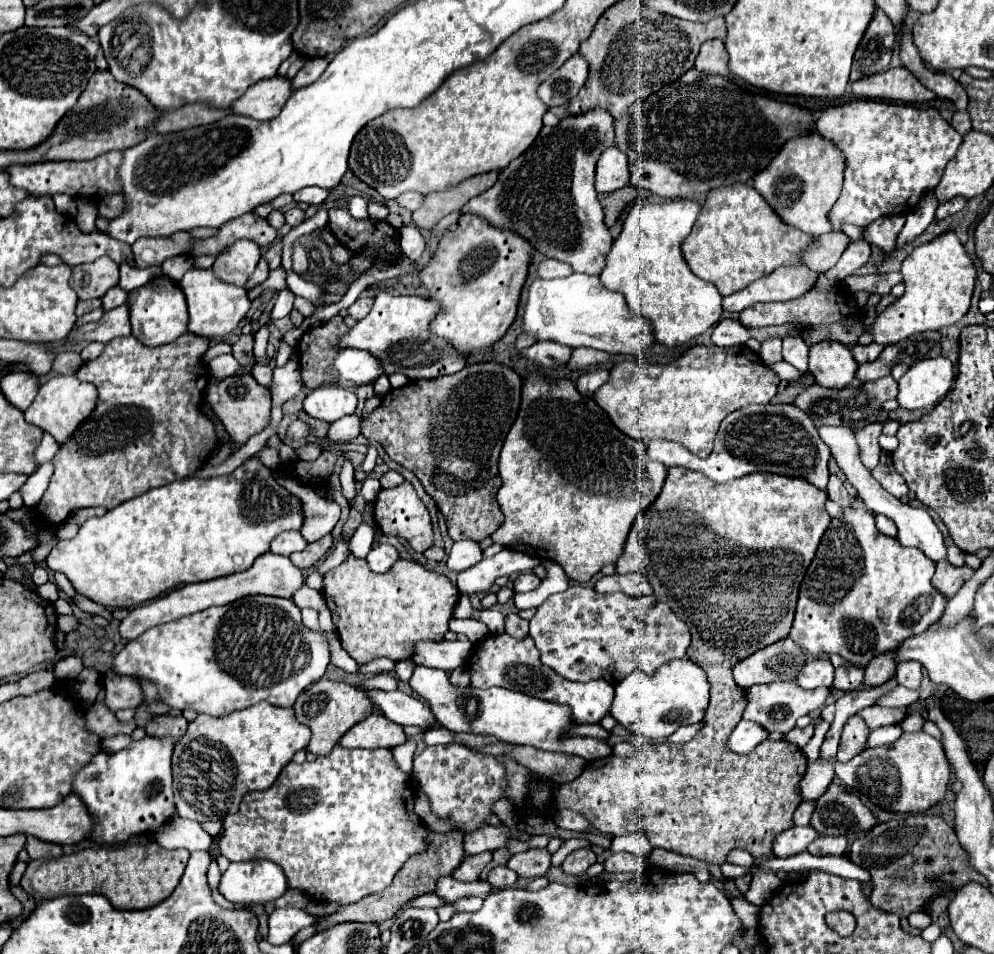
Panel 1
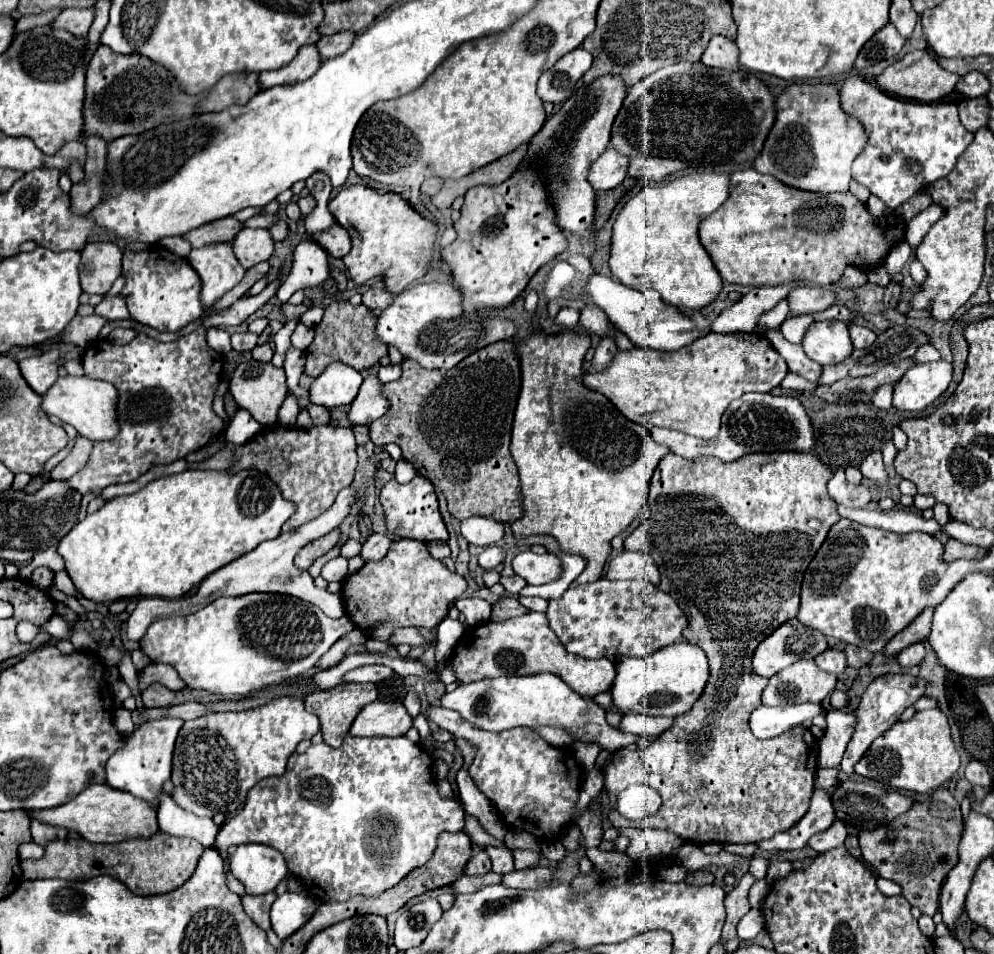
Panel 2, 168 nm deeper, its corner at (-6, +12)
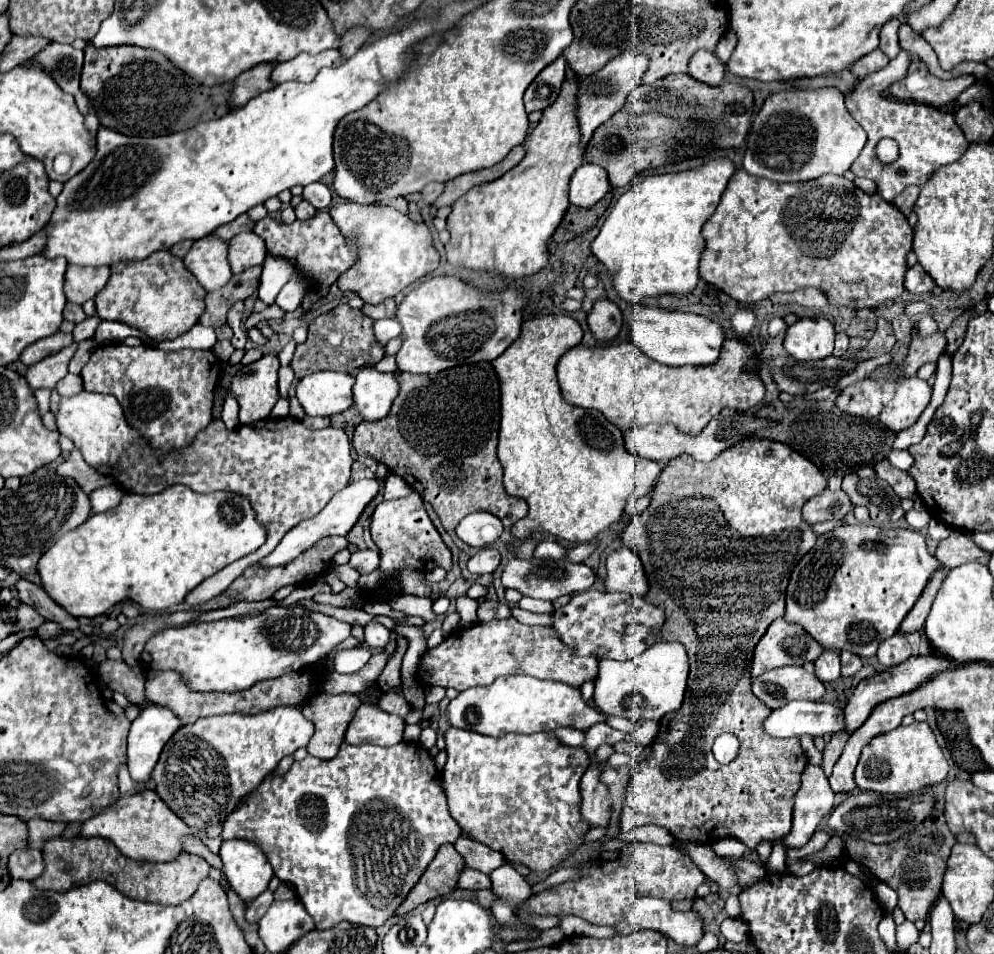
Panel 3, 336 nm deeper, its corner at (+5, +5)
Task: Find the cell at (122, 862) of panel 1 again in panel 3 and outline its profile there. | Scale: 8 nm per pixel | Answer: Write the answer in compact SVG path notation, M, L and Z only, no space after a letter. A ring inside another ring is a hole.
M73 837L73 839L51 839L43 847L43 859L45 859L45 873L33 881L37 889L49 889L49 891L69 891L79 885L87 885L91 881L107 881L115 889L119 889L123 895L137 899L137 901L149 901L149 903L161 903L161 905L177 905L183 903L197 891L199 883L209 875L209 865L205 859L197 855L179 855L179 859L171 863L149 863L149 861L135 861L121 855L121 851L107 839L101 837Z

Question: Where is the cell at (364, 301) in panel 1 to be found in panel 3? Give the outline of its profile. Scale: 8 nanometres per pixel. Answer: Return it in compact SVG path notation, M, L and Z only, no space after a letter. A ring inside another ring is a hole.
M379 303L379 305L363 305L361 309L367 317L371 319L385 319L385 317L391 317L391 311L389 311L389 305L387 303Z

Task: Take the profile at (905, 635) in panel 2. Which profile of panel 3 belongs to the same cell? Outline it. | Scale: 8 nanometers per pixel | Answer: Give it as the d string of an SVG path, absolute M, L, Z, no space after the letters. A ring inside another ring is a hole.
M939 569L939 571L935 571L935 575L929 579L927 587L923 589L923 595L917 599L915 607L913 607L913 609L909 611L909 615L903 619L899 633L915 633L915 631L919 631L919 629L923 627L923 623L925 623L925 619L927 619L927 615L929 615L931 603L933 603L933 599L935 599L935 593L937 593L937 589L941 587L941 583L943 583L943 579L947 577L947 573L949 573L949 569Z

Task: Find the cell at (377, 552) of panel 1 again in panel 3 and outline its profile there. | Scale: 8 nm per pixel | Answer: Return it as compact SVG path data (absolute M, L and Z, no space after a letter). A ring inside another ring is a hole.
M371 549L355 551L355 553L351 555L349 565L351 565L353 569L357 569L359 573L371 573L371 571L379 569L379 553L377 553L377 551L371 551Z

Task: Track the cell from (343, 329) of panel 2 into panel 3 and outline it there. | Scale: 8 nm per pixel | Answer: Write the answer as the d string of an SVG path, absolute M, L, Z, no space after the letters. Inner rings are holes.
M339 305L333 311L317 317L309 325L309 337L305 343L297 345L291 367L295 369L297 379L303 379L303 377L323 371L323 369L353 373L355 369L379 363L383 359L383 355L385 355L385 347L373 335L373 321L367 315L363 315L359 309L351 309L349 305ZM331 331L341 333L339 345L329 343L327 337L331 335Z

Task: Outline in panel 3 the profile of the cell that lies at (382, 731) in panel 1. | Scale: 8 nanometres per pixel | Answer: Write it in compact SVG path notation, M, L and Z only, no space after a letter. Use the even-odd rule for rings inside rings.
M361 705L349 723L345 741L351 745L397 745L403 741L405 721L399 715L381 711L375 705Z

